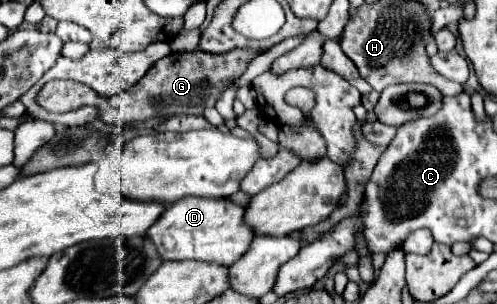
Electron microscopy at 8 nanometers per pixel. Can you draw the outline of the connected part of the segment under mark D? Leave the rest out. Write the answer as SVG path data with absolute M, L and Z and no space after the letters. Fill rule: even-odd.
M183 197L167 207L149 229L147 237L155 241L165 261L195 259L229 267L247 253L255 239L255 231L245 225L245 207L233 203L229 197Z

